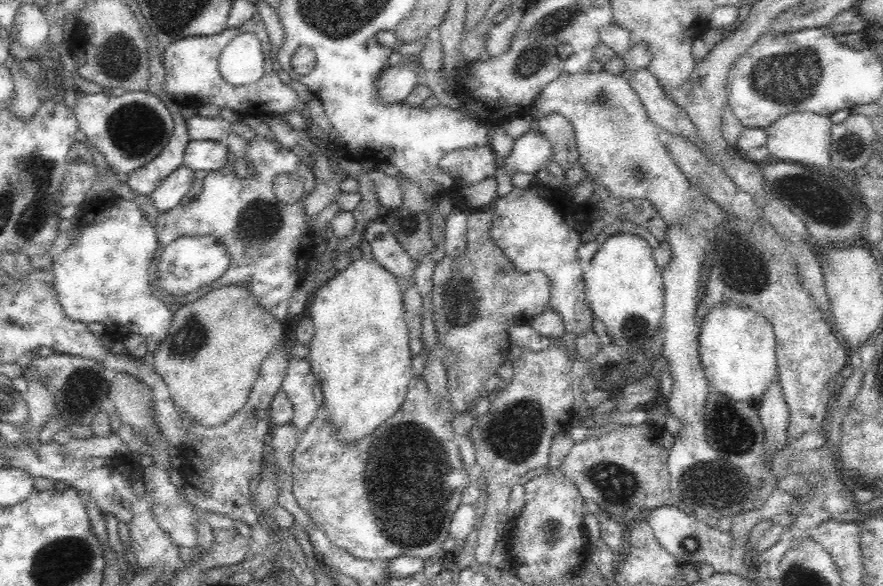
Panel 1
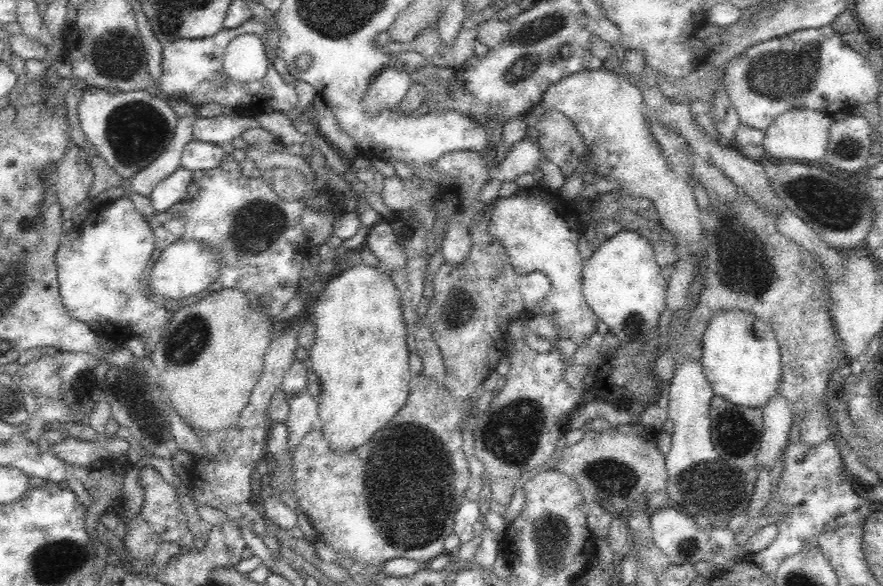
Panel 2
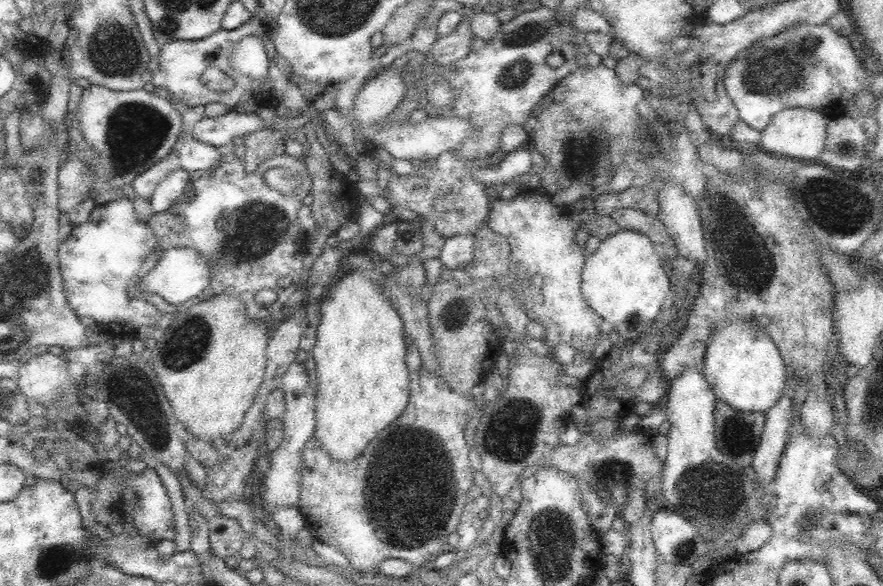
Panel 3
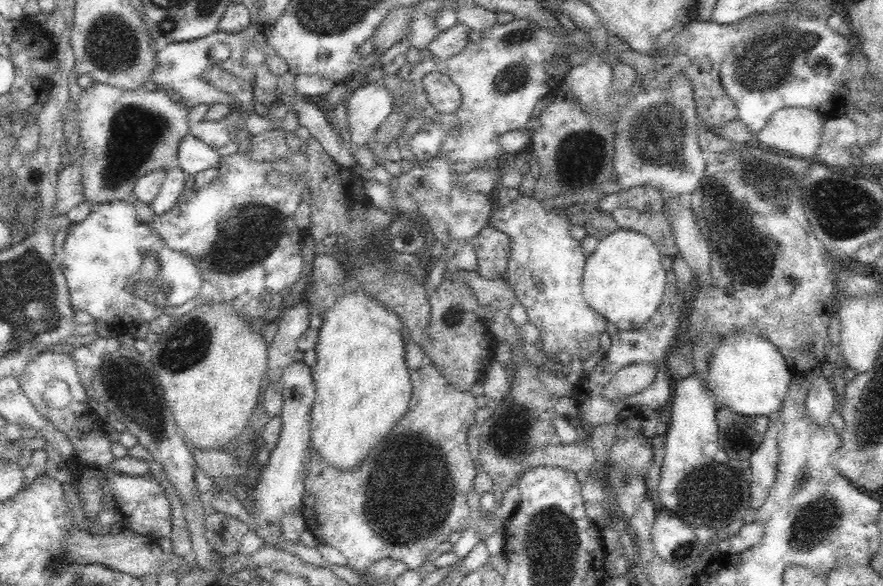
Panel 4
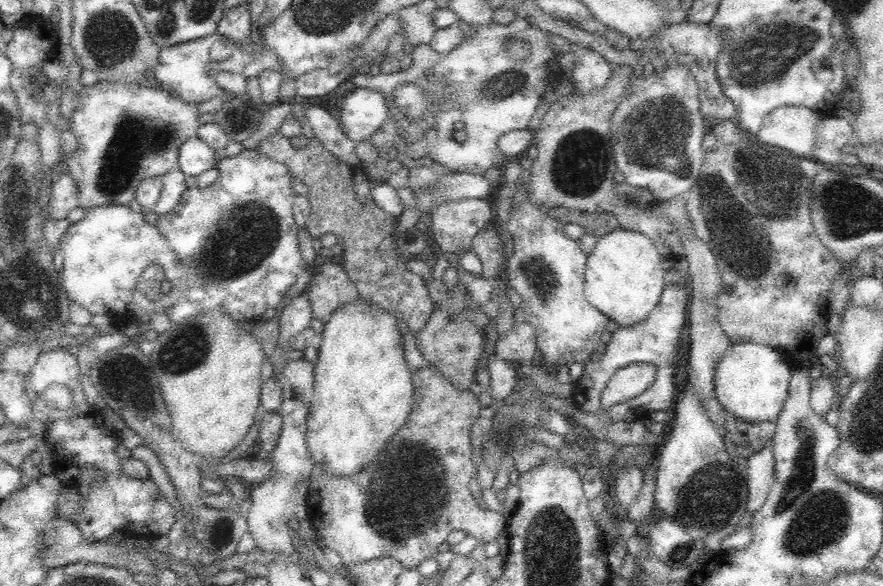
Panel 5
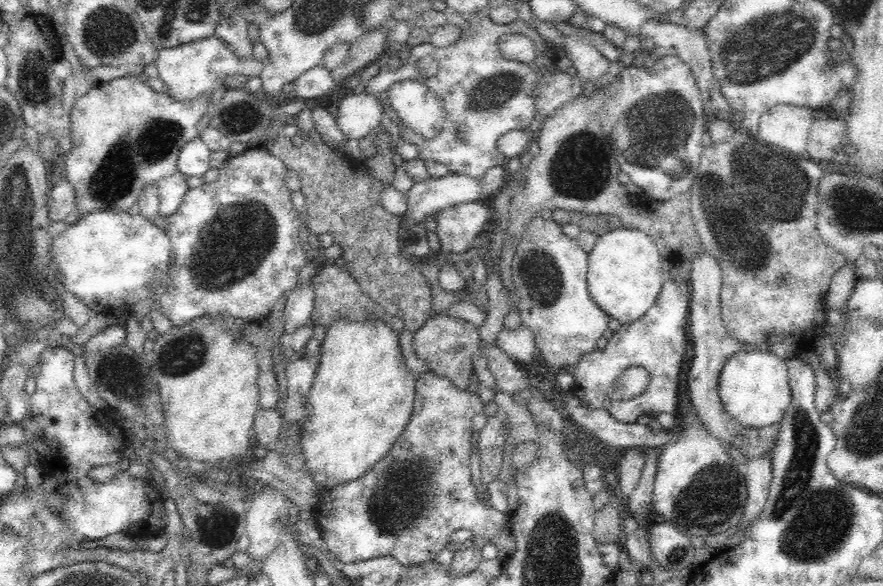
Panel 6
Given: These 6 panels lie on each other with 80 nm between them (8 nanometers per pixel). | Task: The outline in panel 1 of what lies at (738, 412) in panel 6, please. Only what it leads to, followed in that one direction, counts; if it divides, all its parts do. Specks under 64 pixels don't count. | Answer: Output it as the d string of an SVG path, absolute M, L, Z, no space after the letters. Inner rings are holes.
M720 303L708 312L699 332L699 359L712 391L738 403L757 405L777 378L776 335L773 326L756 311Z

